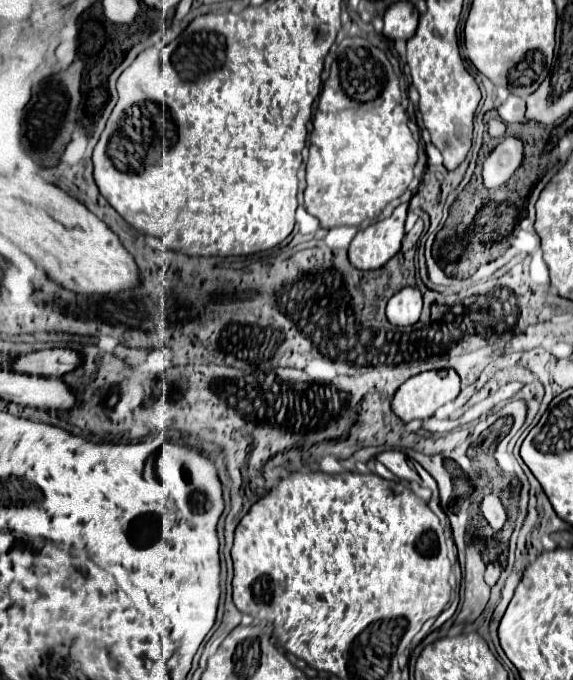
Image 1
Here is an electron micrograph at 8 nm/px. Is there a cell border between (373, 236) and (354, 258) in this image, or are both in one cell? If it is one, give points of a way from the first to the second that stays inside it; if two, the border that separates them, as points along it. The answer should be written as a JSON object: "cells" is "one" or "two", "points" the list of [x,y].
{"cells":"one","points":[[357,243]]}

